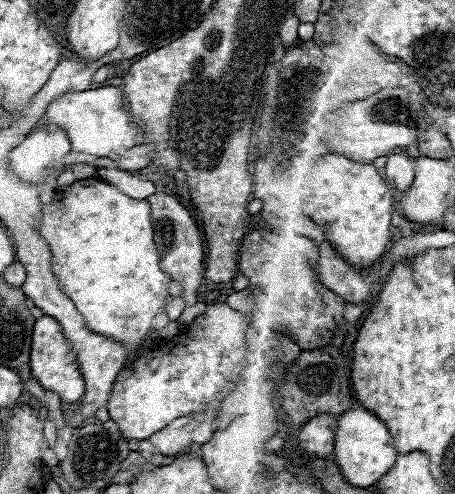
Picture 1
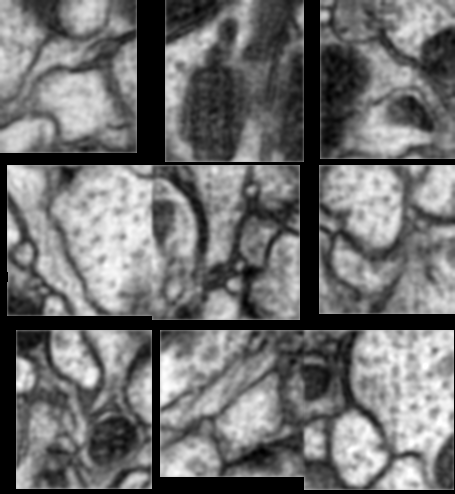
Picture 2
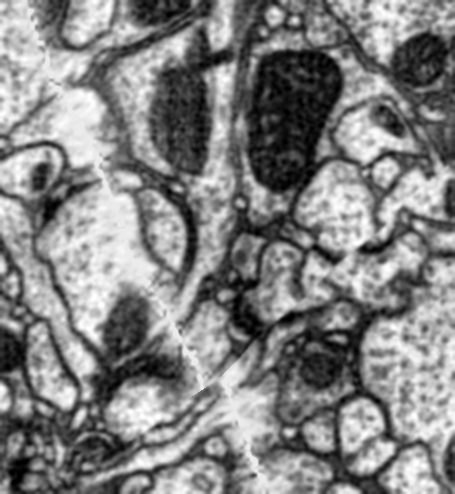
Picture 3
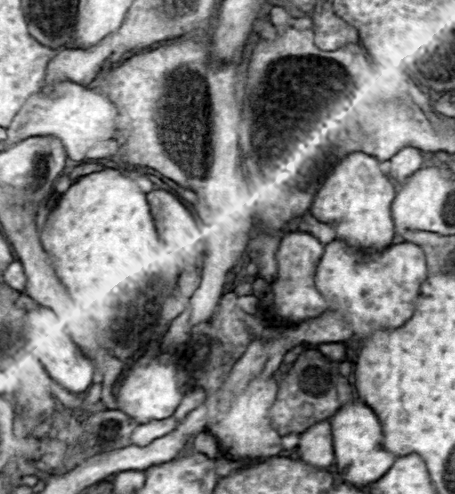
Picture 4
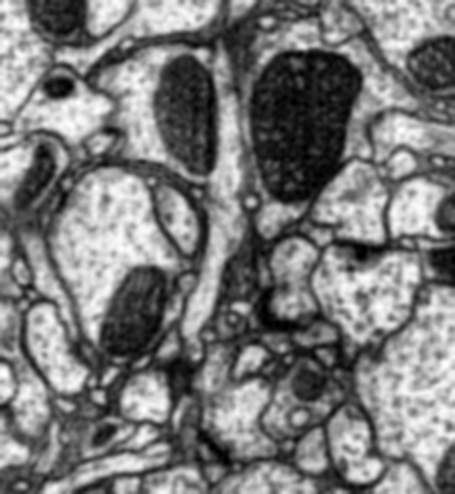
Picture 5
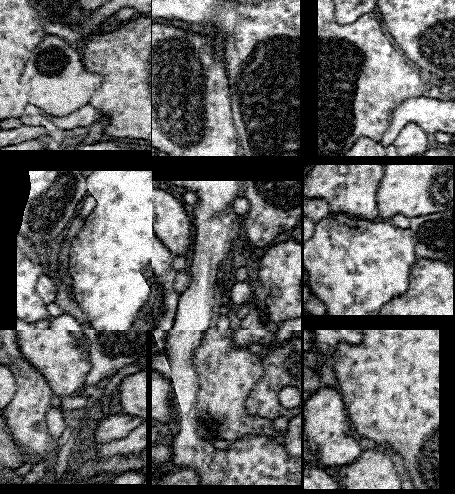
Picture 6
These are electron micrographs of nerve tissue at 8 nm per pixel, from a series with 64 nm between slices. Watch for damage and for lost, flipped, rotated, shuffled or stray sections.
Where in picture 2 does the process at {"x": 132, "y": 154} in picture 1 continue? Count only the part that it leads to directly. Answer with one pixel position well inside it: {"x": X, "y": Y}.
{"x": 116, "y": 138}

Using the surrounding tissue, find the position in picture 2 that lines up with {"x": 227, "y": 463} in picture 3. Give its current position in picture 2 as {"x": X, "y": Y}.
{"x": 220, "y": 447}

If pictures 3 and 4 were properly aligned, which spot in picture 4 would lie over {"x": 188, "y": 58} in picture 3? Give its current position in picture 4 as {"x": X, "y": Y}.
{"x": 196, "y": 62}

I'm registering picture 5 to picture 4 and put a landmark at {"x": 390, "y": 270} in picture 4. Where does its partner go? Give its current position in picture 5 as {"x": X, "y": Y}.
{"x": 385, "y": 275}

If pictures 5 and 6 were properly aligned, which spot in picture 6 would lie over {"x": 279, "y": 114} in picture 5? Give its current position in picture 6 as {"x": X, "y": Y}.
{"x": 270, "y": 95}

